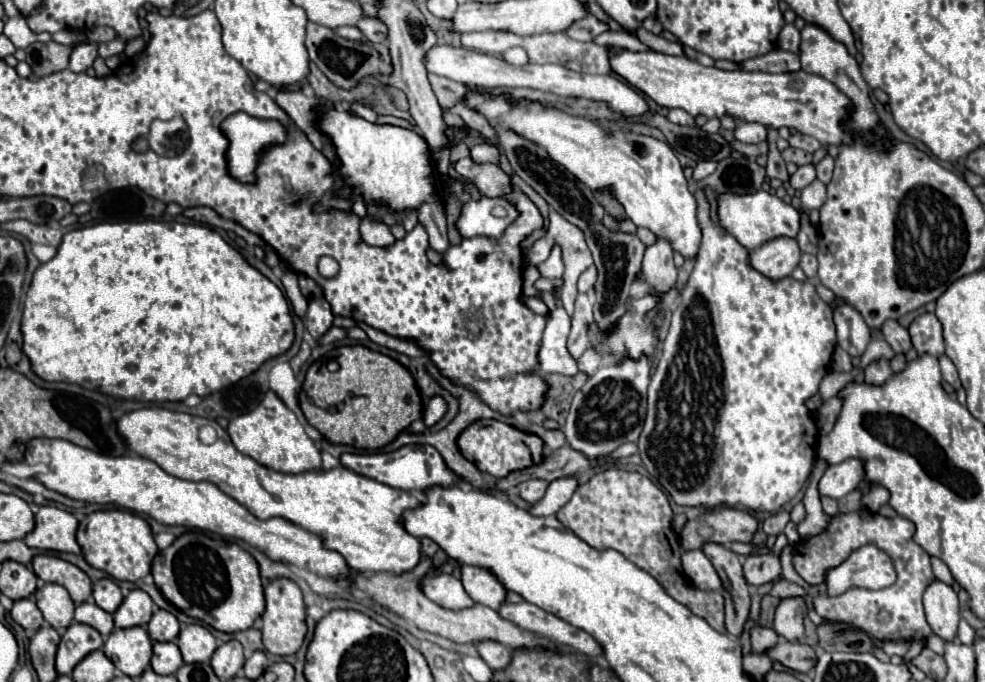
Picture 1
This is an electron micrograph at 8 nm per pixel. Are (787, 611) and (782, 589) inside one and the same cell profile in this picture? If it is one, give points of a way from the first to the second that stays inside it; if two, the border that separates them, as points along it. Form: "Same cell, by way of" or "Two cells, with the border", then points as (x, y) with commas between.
Two cells, with the border (780, 599), (794, 596), (805, 597)

